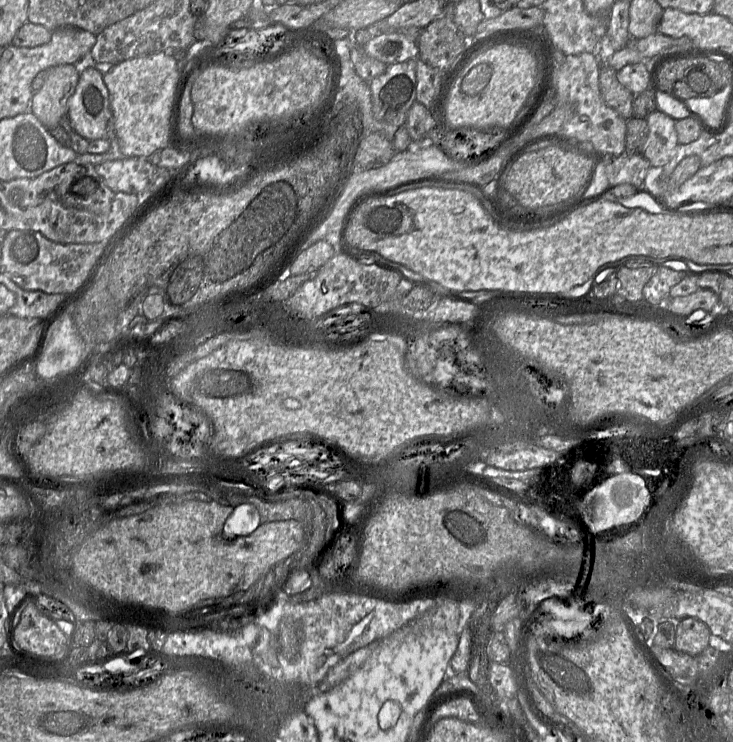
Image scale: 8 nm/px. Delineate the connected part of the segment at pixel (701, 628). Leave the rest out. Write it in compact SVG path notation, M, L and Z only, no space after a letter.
M692 617L677 621L674 649L678 652L698 656L709 645L711 632L707 625Z

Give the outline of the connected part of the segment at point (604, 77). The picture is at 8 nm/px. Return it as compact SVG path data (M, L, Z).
M602 65L599 86L601 96L608 106L625 120L633 117L634 95L618 81L617 71L608 65Z

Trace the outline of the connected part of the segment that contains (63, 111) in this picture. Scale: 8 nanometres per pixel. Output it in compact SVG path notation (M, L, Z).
M72 64L50 67L42 87L31 99L31 112L48 129L59 125L68 112L68 101L75 92L79 72Z

